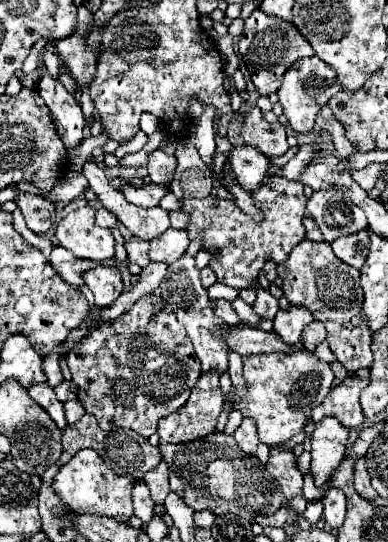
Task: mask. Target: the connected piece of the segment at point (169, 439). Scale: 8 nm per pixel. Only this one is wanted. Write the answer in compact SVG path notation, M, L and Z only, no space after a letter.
M210 370L210 372L204 372L198 380L198 384L194 386L194 392L190 394L190 400L174 414L162 418L158 422L158 436L160 436L160 442L162 444L178 444L178 442L190 442L190 440L196 440L196 438L204 438L212 432L216 432L216 420L222 412L222 406L224 406L224 394L220 390L220 384L218 384L218 372L216 370Z

